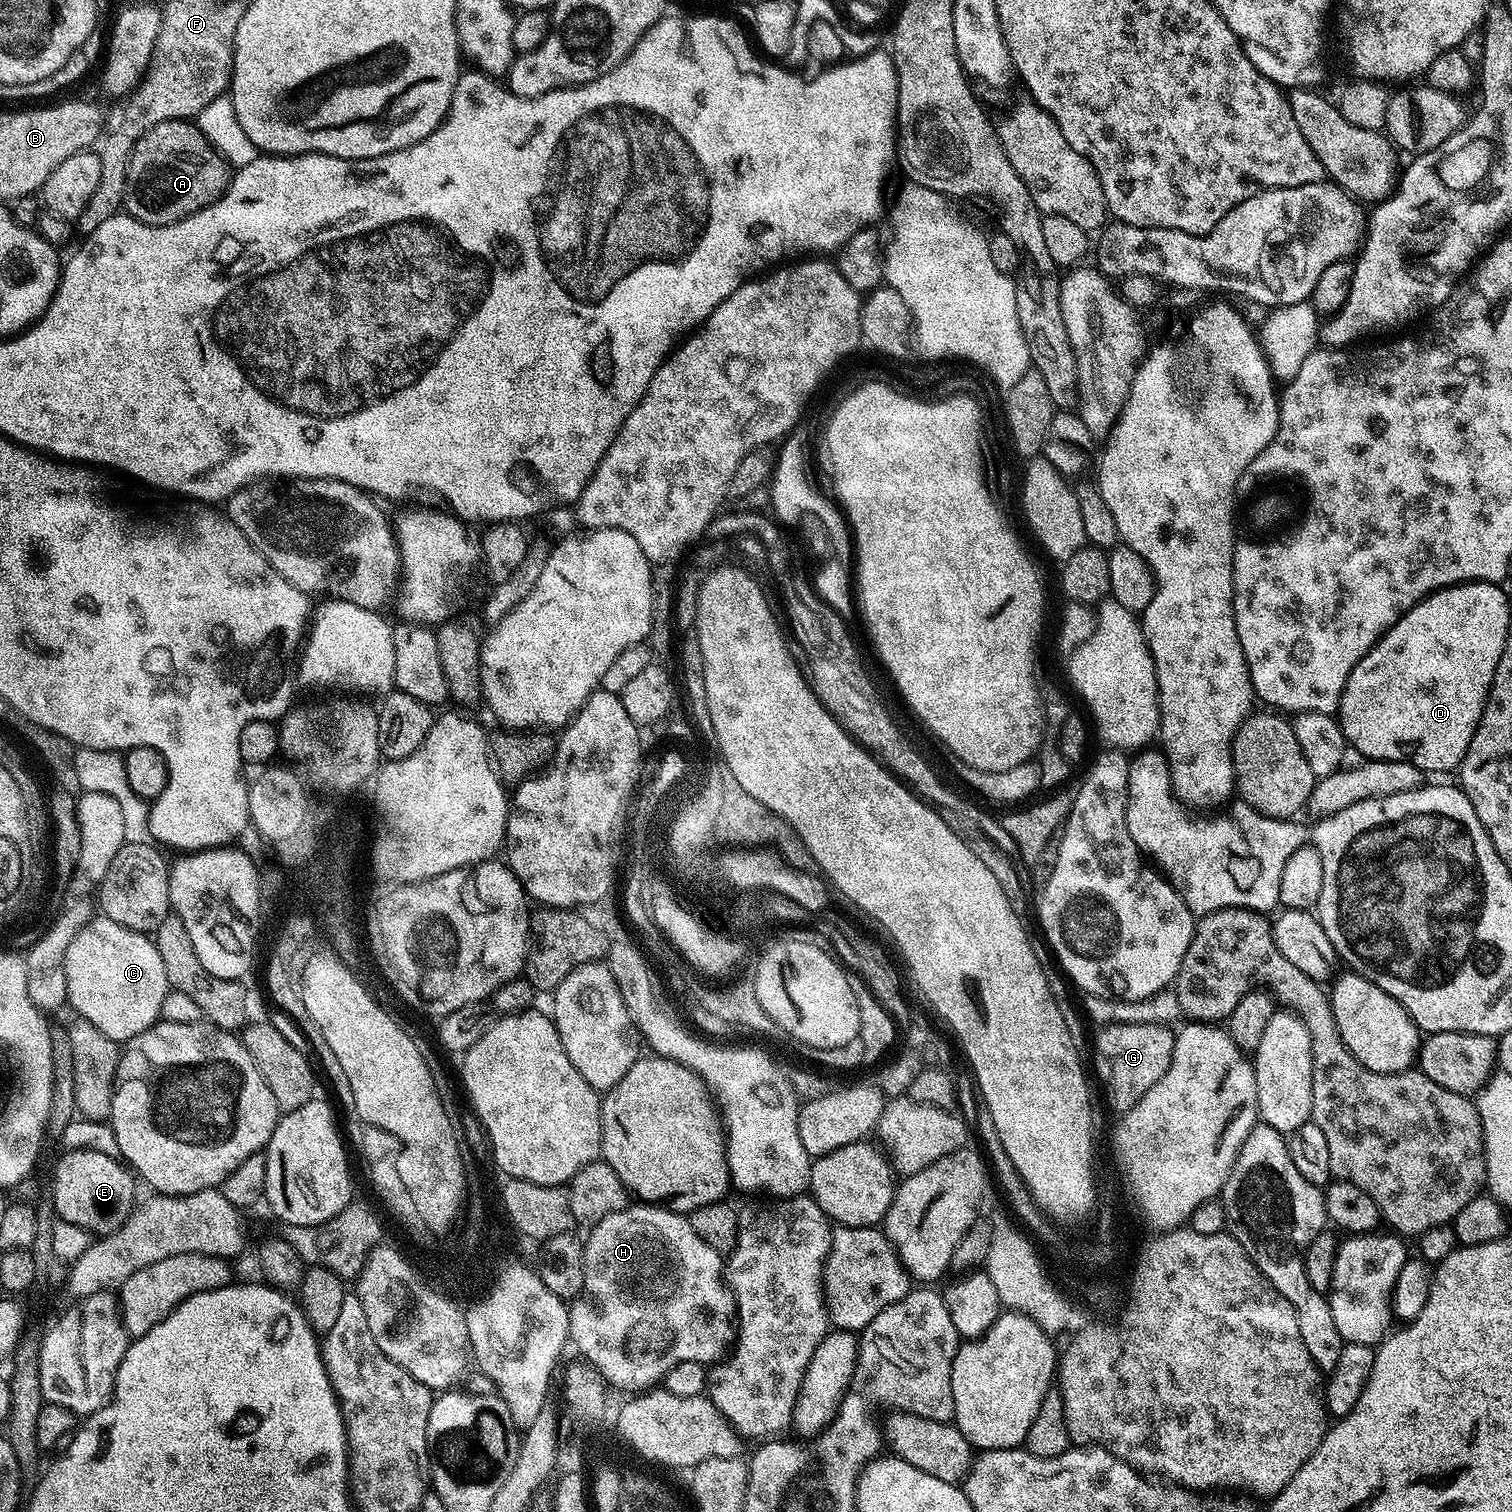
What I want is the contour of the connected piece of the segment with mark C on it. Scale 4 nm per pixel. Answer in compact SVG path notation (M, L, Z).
M107 918L89 919L80 928L68 946L64 969L66 970L66 990L68 1004L77 1013L79 1019L89 1020L106 1038L117 1042L127 1042L142 1034L147 1028L160 1020L162 998L169 992L166 966L162 966L162 954L158 954L155 939L145 933L126 930L126 926L118 926L118 922Z

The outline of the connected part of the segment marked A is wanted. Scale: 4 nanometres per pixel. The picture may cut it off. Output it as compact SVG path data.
M191 119L158 122L138 142L128 160L123 211L144 224L176 224L210 206L228 189L230 165Z

